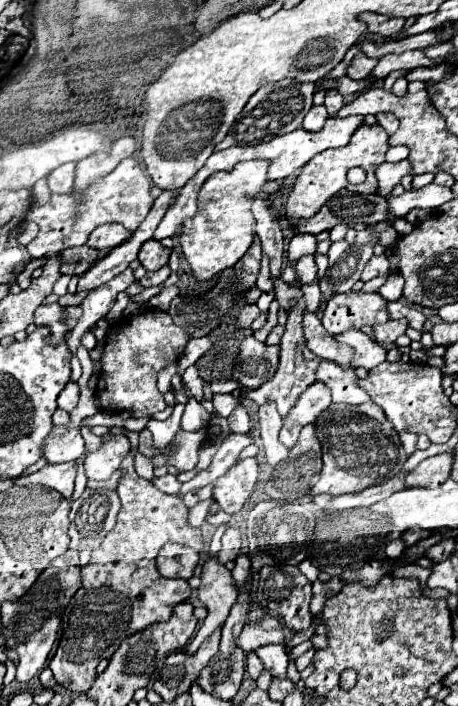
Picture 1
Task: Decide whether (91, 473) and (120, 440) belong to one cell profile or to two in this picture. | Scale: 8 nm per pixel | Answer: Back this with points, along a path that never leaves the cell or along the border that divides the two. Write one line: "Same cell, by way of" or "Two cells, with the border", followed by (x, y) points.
Same cell, by way of (107, 456)

